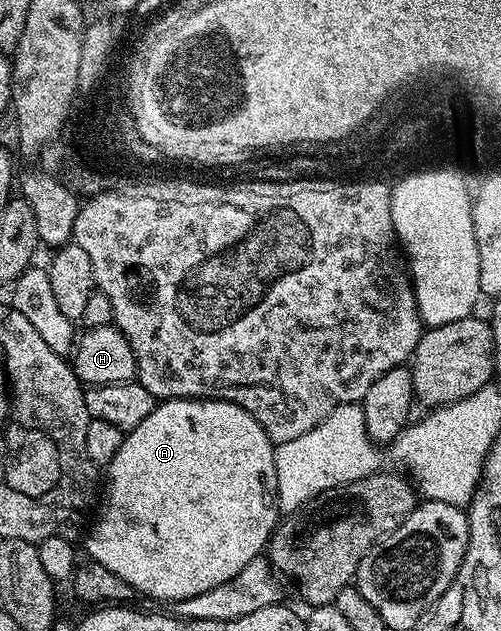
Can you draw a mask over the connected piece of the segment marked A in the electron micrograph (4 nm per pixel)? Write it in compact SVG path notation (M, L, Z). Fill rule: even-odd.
M163 400L155 403L152 414L140 422L132 431L125 433L122 438L120 450L116 450L116 458L104 472L104 492L106 497L102 500L102 513L98 521L90 528L90 537L86 540L86 556L91 560L100 562L112 574L124 578L128 586L132 586L135 593L151 596L154 600L167 600L173 602L184 598L196 598L196 594L204 594L204 590L212 590L215 586L236 578L248 562L259 559L258 552L267 547L270 537L274 535L275 528L280 523L278 511L278 487L276 486L276 458L274 457L275 443L268 438L264 426L256 422L248 410L236 406L232 402L223 400Z

